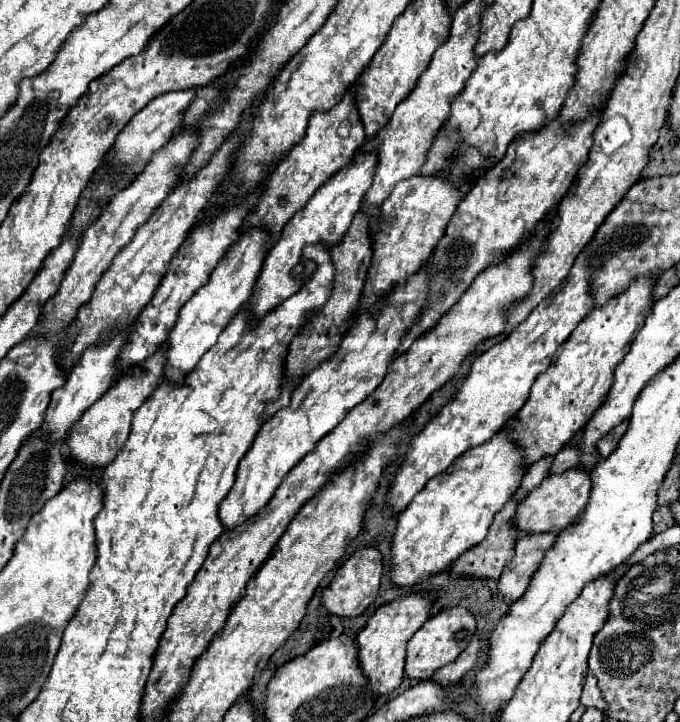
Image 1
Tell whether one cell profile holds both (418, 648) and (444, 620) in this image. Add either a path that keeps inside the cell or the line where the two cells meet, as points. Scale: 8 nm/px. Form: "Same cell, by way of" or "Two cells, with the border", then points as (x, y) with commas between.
Same cell, by way of (417, 646), (424, 643)

